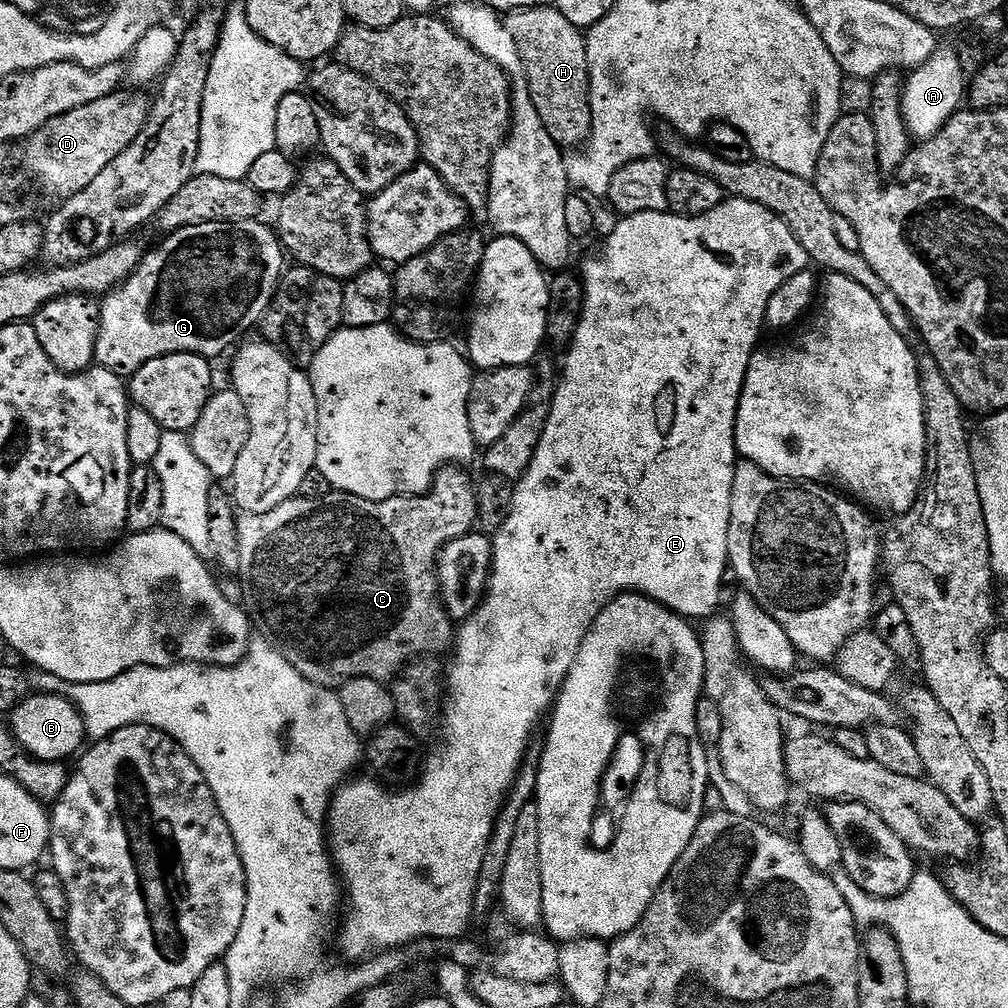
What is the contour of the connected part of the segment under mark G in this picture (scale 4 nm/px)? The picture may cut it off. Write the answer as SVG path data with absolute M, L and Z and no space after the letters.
M256 220L237 224L188 223L185 228L165 235L164 241L153 252L145 251L131 276L119 288L103 297L100 304L100 329L96 335L95 363L116 376L130 378L146 362L159 356L189 352L215 358L227 348L235 349L249 335L247 332L263 321L276 299L280 277L286 271L286 253L279 235L269 225L268 229L260 223Z

